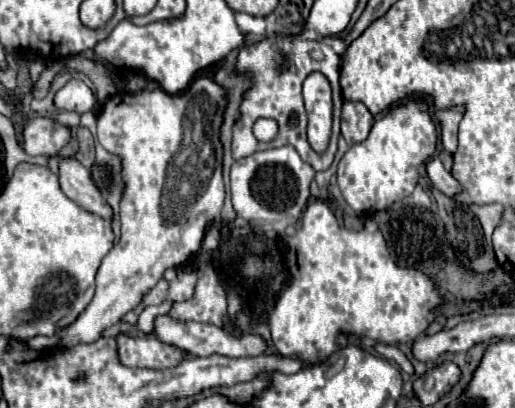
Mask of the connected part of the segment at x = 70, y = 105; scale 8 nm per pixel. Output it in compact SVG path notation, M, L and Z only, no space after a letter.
M72 78L54 96L58 112L92 112L96 108L94 92L78 78Z

